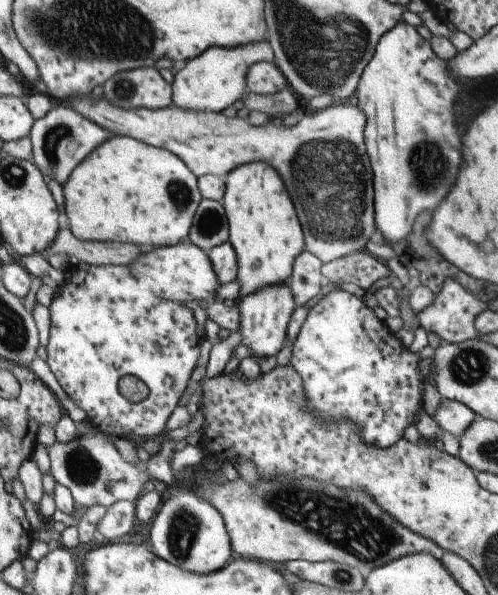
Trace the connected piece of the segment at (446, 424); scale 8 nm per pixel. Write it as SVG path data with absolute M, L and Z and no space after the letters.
M445 399L439 400L431 418L439 428L459 437L465 432L467 426L475 420L475 416L476 414L464 404Z

